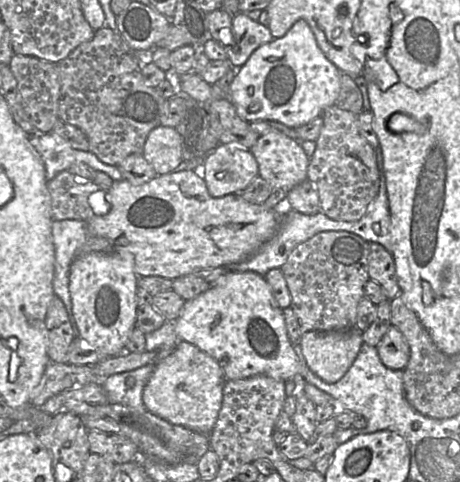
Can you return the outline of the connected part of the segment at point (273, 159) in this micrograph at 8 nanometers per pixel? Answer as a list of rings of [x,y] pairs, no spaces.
[[[280,131],[260,135],[250,151],[258,164],[258,175],[286,193],[307,179],[310,158],[300,141]]]

